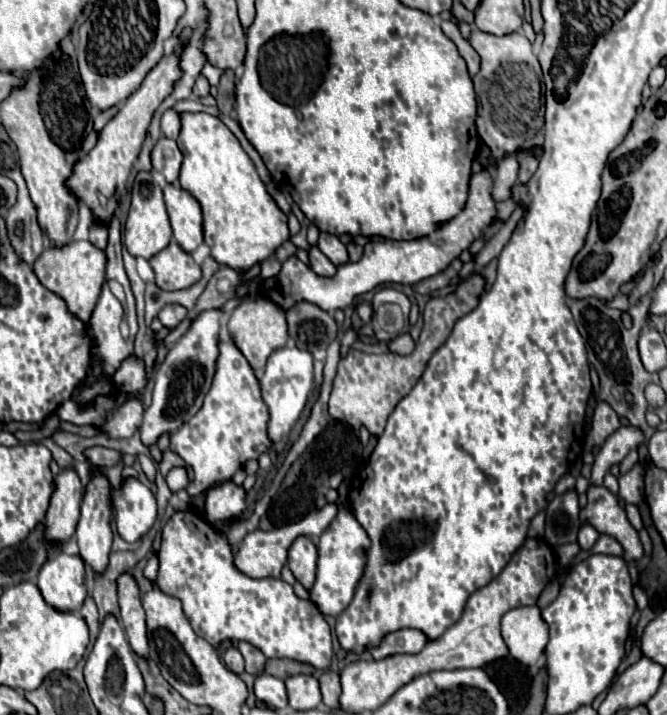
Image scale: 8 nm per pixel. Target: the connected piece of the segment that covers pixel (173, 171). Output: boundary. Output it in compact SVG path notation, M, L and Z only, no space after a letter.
M160 138L152 148L152 166L156 172L164 174L166 182L174 184L180 174L182 154L178 150L178 144L170 138Z

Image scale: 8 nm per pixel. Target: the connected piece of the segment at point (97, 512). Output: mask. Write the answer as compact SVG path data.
M96 472L94 478L90 480L90 484L88 484L86 494L84 494L82 508L80 508L80 522L76 526L76 542L80 546L80 558L94 572L106 570L106 560L108 560L110 546L112 546L110 516L112 516L112 512L110 512L110 482L100 472Z

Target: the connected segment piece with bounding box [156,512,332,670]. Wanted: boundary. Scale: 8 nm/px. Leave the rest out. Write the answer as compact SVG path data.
M176 512L162 532L162 546L158 550L160 570L156 578L156 586L178 598L182 602L184 614L192 624L194 632L208 640L212 646L218 646L222 640L246 640L256 646L266 658L290 658L296 662L304 662L314 666L316 670L330 668L332 662L332 634L324 616L318 612L316 604L310 600L302 600L294 594L292 586L280 578L262 578L254 580L244 576L234 568L234 556L230 544L224 536L220 536L206 520L196 516L194 512Z

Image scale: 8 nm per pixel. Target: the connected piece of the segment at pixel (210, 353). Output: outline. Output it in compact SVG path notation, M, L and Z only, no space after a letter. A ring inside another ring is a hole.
M206 310L194 322L188 334L184 334L168 352L166 360L160 364L152 390L152 404L144 410L144 420L140 426L140 438L144 446L154 446L162 434L176 432L186 420L190 420L204 402L210 390L216 358L218 358L218 316L220 310Z

